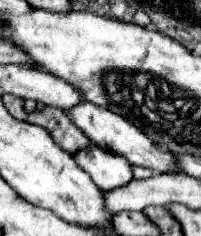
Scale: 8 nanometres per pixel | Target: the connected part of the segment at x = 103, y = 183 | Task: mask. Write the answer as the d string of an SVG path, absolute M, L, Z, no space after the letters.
M91 146L85 148L77 154L73 154L77 164L89 172L89 176L93 178L93 182L103 190L113 190L119 186L125 186L133 180L133 172L131 172L131 164L129 160L103 150L99 146Z

